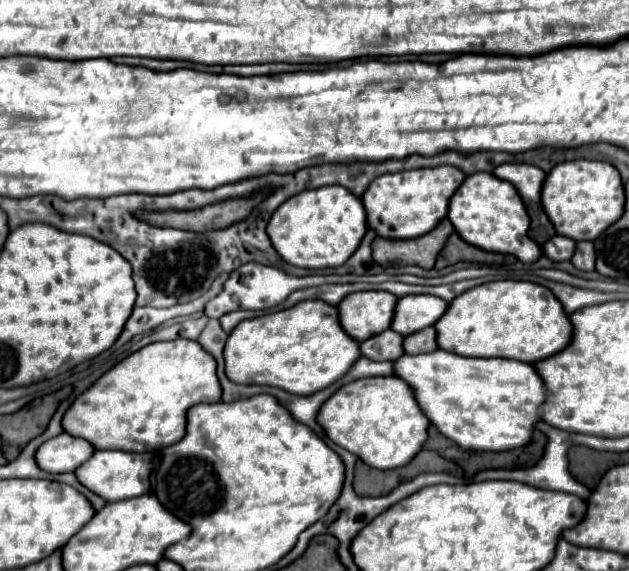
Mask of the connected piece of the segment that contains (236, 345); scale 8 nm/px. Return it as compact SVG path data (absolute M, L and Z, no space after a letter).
M304 300L288 310L242 320L228 336L224 358L226 376L236 384L268 384L310 396L340 380L362 354L360 342L342 330L336 306Z

